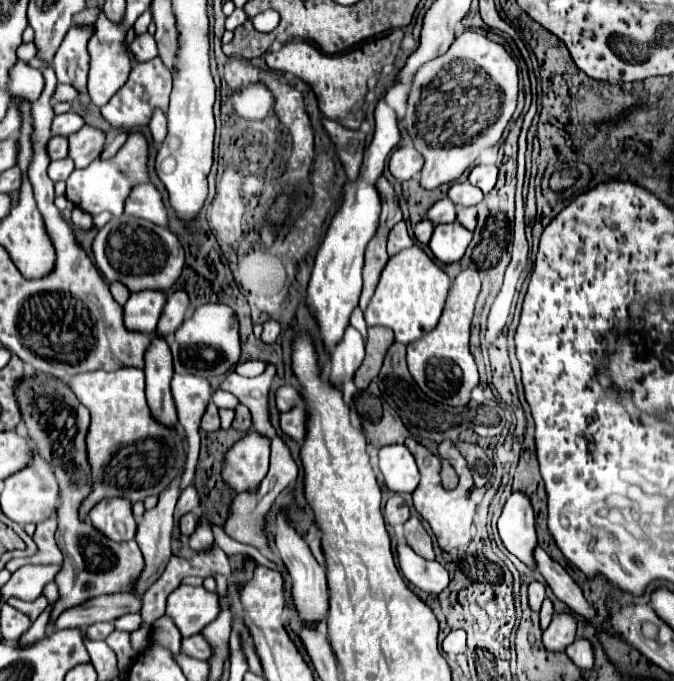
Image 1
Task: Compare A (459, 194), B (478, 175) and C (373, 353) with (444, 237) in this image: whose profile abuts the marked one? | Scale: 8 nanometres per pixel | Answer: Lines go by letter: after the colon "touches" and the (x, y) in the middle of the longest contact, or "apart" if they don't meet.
A: apart
B: apart
C: apart

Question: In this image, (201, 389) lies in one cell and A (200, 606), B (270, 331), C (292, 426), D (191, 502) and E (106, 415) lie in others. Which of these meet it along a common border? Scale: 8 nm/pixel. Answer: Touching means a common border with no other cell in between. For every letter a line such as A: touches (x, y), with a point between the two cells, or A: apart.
A: apart
B: apart
C: apart
D: touches (186, 486)
E: touches (185, 454)

